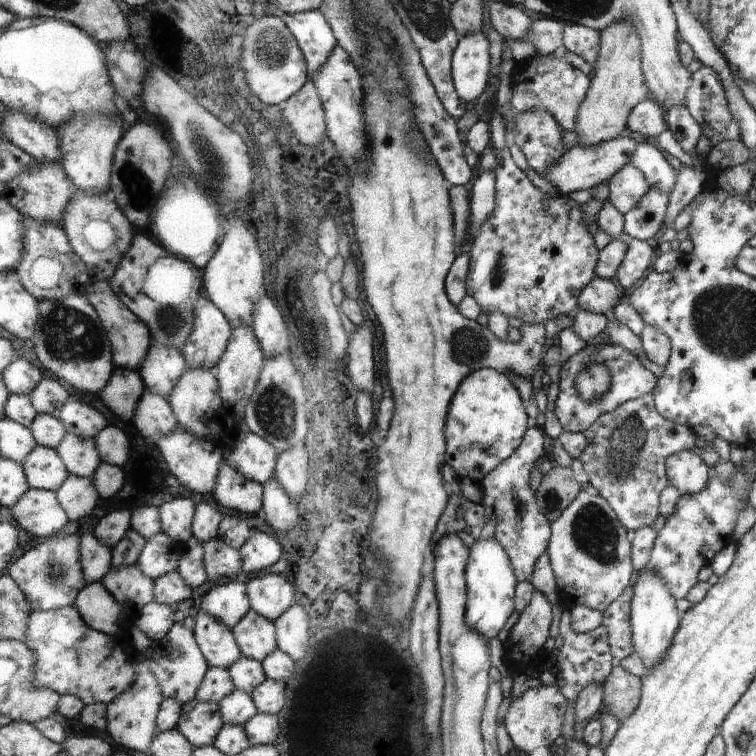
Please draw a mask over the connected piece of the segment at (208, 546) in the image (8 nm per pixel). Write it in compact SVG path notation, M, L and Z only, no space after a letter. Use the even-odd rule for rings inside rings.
M214 538L203 544L203 550L203 564L208 580L230 578L242 572L242 560L238 549L228 547L228 544Z

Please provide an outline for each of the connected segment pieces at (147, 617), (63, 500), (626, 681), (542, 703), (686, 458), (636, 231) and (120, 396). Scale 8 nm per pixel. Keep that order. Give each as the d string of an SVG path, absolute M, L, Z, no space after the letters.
M156 599L150 602L142 611L142 619L135 620L134 626L142 629L147 637L154 642L164 639L169 635L175 624L175 609L166 604L158 603Z
M70 475L57 492L58 501L70 519L88 516L98 502L96 486L90 477Z
M615 662L603 683L603 711L612 714L619 723L624 723L636 710L641 698L640 677L621 668Z
M542 684L539 688L526 690L520 698L511 702L510 708L504 716L504 724L508 735L510 735L510 740L512 740L518 752L527 754L538 746L550 747L550 744L560 736L566 706L568 706L566 700L567 698L557 685L544 686Z
M686 450L668 459L669 483L682 493L700 493L709 482L708 466L696 452Z
M650 187L638 205L623 216L625 234L640 241L647 241L656 236L665 224L668 204L668 195Z
M119 367L99 394L110 411L126 420L132 420L145 390L138 371Z

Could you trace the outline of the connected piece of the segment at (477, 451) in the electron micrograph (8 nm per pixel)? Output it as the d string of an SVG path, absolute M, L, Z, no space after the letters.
M485 367L468 374L456 390L450 402L446 428L446 464L450 465L458 479L469 478L476 484L490 473L500 462L509 458L522 443L524 437L524 410L516 388L510 384L504 373Z

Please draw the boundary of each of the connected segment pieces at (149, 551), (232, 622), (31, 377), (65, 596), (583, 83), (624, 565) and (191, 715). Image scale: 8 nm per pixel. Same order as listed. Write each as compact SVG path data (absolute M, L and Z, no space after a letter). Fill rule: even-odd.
M158 533L146 542L136 567L152 580L177 569L180 557L173 550L174 544L168 534Z
M228 580L226 584L212 585L204 596L202 609L233 630L252 610L246 584Z
M20 356L8 369L3 373L6 385L12 394L21 393L30 395L34 388L43 380L43 372L41 372L37 364L30 364L26 358Z
M80 533L52 536L16 560L9 574L29 598L32 611L48 611L73 607L77 596L88 586L84 566L81 564Z
M536 55L526 58L520 63L519 69L511 76L511 100L514 119L507 122L507 128L515 130L518 117L543 111L555 118L562 130L575 131L578 112L585 97L589 93L590 80L580 70L570 66L564 57L552 55Z
M581 490L578 497L560 514L560 517L556 521L551 522L551 538L548 544L547 554L551 563L551 568L556 580L557 590L561 596L572 597L577 605L583 605L589 607L590 609L598 610L600 613L604 613L606 608L617 600L617 597L622 594L624 588L629 586L636 576L636 570L633 568L632 562L632 547L633 544L629 540L628 535L629 530L621 524L620 518L616 514L616 510L612 508L608 501L605 500L600 494L588 494L585 490Z
M193 699L181 705L176 727L190 745L198 748L214 745L216 736L224 724L218 703Z

